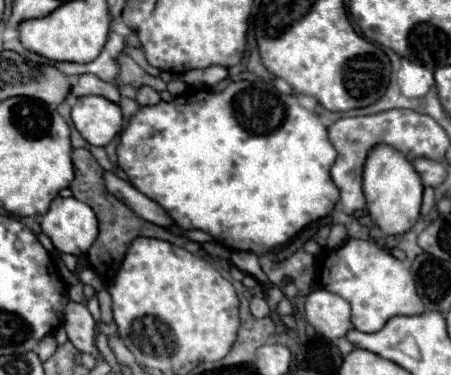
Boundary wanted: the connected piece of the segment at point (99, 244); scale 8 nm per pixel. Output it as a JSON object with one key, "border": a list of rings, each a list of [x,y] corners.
{"border":[[[79,148],[79,150],[73,150],[73,164],[75,164],[75,180],[71,182],[71,192],[77,200],[89,204],[95,212],[97,212],[97,220],[99,220],[99,236],[93,244],[93,248],[89,250],[89,262],[91,266],[95,268],[97,274],[101,274],[103,278],[109,278],[111,272],[113,272],[113,260],[115,258],[123,258],[129,244],[139,238],[139,236],[147,236],[147,238],[159,238],[159,240],[167,240],[175,246],[181,246],[181,248],[187,248],[189,252],[197,254],[201,250],[201,246],[197,242],[191,242],[187,238],[181,238],[181,236],[175,236],[171,234],[167,228],[161,228],[157,224],[151,224],[139,216],[133,214],[133,210],[129,210],[123,202],[119,202],[115,196],[111,196],[107,190],[105,190],[105,184],[103,184],[103,168],[97,164],[97,160],[91,156],[89,150],[85,148]]]}

